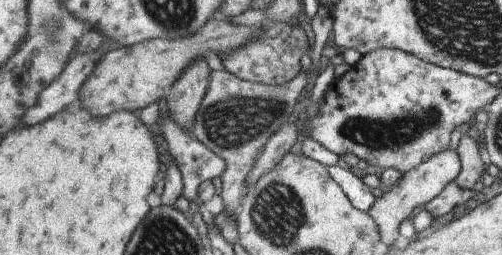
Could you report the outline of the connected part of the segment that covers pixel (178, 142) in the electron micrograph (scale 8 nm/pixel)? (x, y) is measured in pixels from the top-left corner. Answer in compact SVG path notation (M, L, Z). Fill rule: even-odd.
M169 116L160 121L160 130L173 160L182 171L185 181L183 195L196 203L198 184L222 176L226 161L205 144L194 140L190 132L178 126Z

